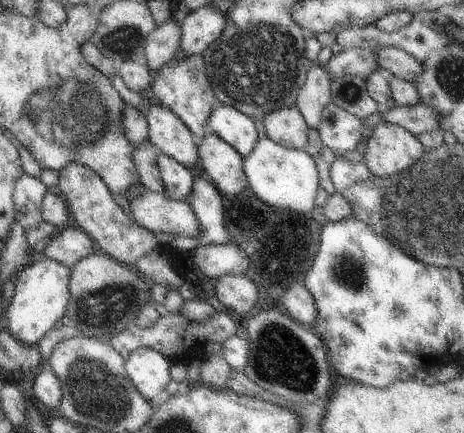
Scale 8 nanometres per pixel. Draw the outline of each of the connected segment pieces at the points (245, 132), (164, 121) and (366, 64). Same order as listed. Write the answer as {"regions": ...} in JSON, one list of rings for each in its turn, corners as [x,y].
{"regions":[[[[216,104],[208,122],[208,129],[222,137],[243,157],[247,157],[259,139],[255,122],[232,105]]],[[[152,105],[145,117],[149,124],[149,141],[160,152],[192,169],[199,161],[198,144],[182,119],[164,105]]],[[[347,48],[333,54],[332,58],[325,64],[331,82],[344,75],[366,79],[369,74],[379,68],[375,59],[375,52],[378,49],[381,48]]]]}

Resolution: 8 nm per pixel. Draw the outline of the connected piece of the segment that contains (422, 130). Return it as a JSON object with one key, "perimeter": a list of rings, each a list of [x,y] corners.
{"perimeter":[[[421,100],[414,106],[383,108],[382,114],[381,122],[397,124],[417,138],[431,135],[432,132],[441,128],[435,110],[427,107]]]}

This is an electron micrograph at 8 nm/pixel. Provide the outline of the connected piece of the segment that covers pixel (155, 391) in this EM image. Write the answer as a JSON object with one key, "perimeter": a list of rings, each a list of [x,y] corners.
{"perimeter":[[[138,347],[125,359],[125,369],[136,388],[152,401],[170,384],[172,363],[158,349]]]}

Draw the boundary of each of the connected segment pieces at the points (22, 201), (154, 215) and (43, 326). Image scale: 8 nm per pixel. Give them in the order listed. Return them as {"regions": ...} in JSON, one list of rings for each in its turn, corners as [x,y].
{"regions":[[[[24,173],[15,186],[15,220],[24,228],[31,229],[43,220],[41,202],[43,196],[50,192],[39,177]]],[[[150,190],[144,196],[126,198],[137,223],[153,233],[166,232],[176,238],[189,239],[201,234],[201,224],[190,201],[175,201]]],[[[46,258],[24,266],[15,275],[14,295],[6,312],[8,327],[4,328],[23,343],[33,345],[40,342],[46,332],[59,325],[67,312],[71,295],[69,291],[71,272],[72,268],[69,266]]]]}

